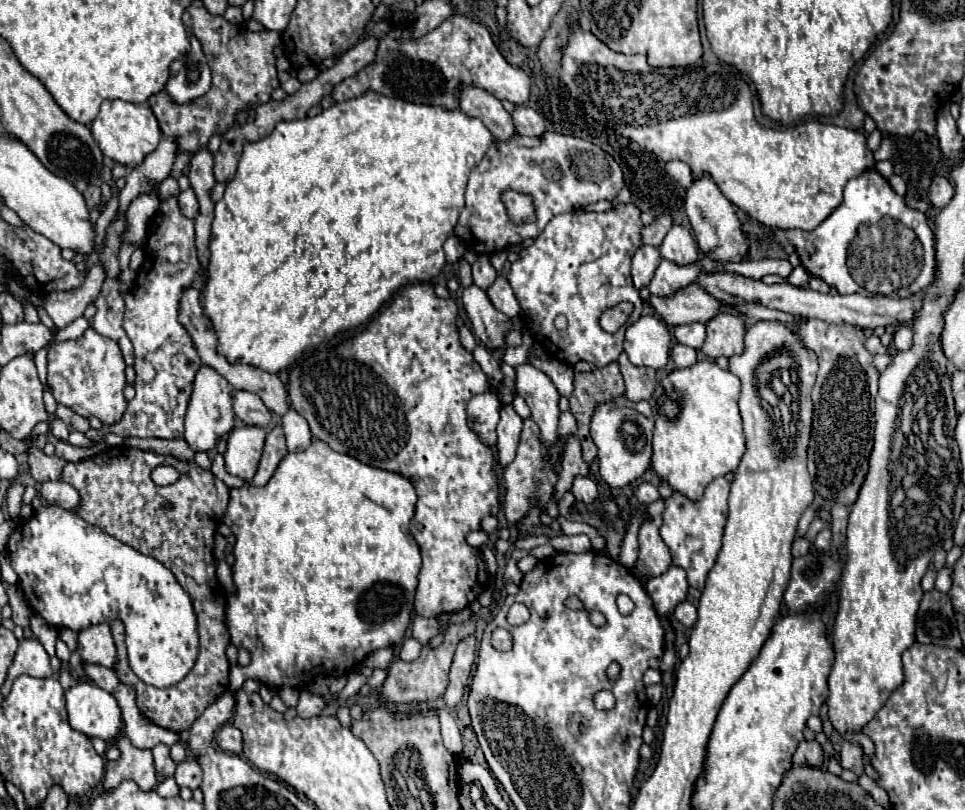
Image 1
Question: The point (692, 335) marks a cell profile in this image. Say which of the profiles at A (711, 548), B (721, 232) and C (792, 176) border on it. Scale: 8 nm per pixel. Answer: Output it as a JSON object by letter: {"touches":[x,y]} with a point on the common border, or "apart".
{"A":"apart","B":"apart","C":"apart"}

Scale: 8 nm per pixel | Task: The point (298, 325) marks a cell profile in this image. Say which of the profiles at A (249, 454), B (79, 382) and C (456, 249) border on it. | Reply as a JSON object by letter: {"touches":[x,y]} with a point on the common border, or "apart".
{"A":"apart","B":"apart","C":{"touches":[443,248]}}

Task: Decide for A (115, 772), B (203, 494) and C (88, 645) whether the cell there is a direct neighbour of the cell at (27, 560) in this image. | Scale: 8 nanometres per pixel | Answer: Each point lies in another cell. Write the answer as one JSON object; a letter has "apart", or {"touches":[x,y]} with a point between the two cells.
{"A":"apart","B":{"touches":[123,622]},"C":{"touches":[93,625]}}

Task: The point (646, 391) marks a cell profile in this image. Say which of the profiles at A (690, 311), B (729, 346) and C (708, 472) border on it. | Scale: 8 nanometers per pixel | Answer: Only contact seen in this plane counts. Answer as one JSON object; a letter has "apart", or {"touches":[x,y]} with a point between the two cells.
{"A":"apart","B":"apart","C":{"touches":[654,388]}}

